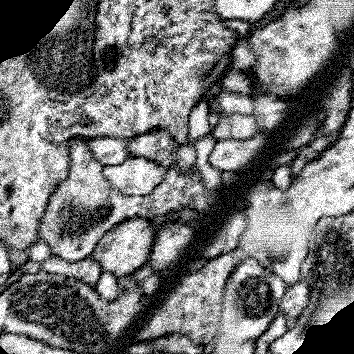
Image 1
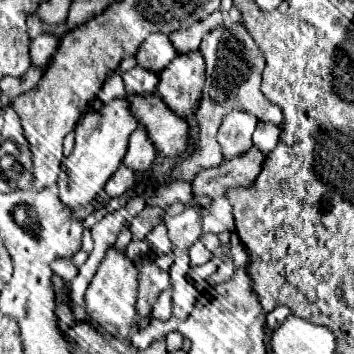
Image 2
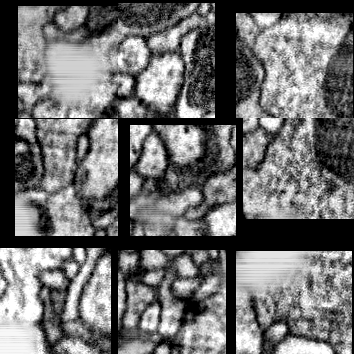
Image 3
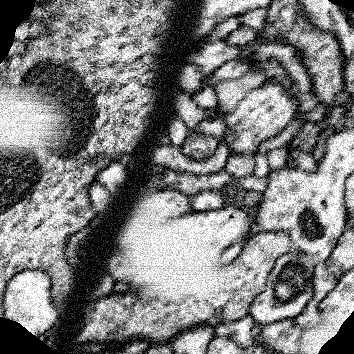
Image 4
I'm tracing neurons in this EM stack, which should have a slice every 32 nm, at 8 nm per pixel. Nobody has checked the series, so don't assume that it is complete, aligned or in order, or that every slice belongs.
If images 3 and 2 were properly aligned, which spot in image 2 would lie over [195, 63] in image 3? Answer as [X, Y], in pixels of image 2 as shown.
[216, 61]

